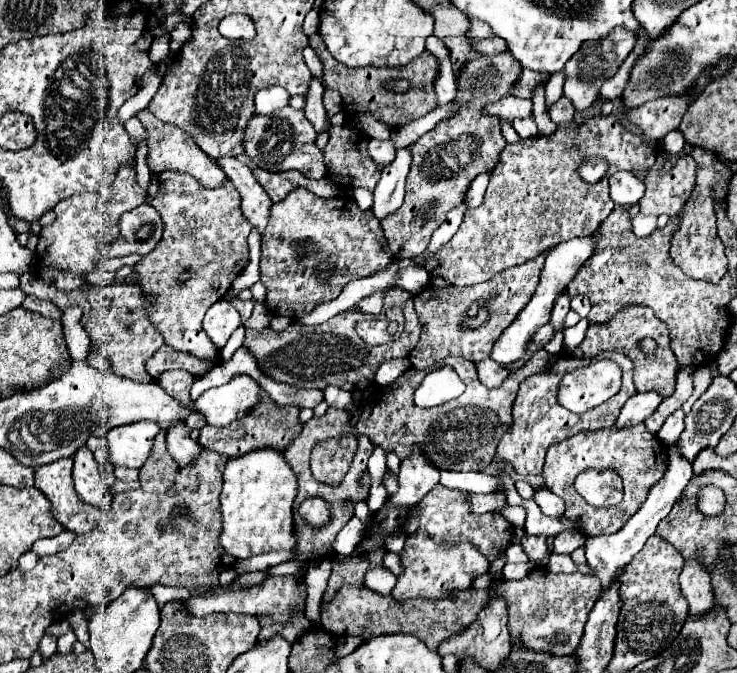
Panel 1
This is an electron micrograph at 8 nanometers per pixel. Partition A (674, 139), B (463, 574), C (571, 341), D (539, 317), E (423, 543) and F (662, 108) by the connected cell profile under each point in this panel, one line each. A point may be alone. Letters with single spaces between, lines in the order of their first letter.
A
B E
C
D
F

